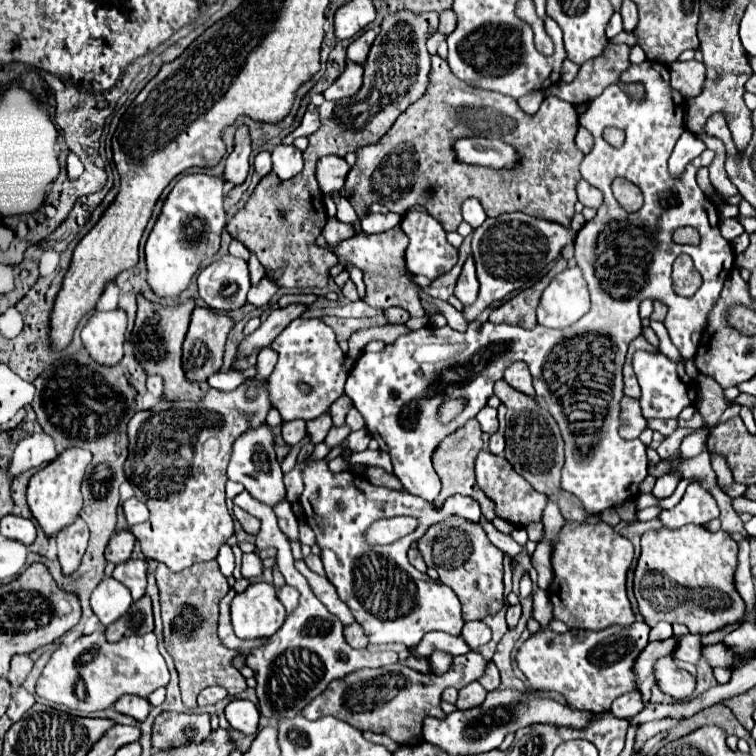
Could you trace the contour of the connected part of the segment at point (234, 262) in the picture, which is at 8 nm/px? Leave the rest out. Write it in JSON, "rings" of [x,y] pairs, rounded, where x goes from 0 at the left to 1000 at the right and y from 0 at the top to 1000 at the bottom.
{"rings":[[[294,337],[262,361],[265,396],[286,411],[310,411],[325,401],[331,382],[328,348],[310,337]]]}

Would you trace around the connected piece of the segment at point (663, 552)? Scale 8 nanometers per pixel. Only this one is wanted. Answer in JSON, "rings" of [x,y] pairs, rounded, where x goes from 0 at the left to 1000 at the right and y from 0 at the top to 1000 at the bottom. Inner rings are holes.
{"rings":[[[905,694],[899,700],[870,700],[849,708],[849,729],[839,753],[839,787],[847,813],[865,829],[873,821],[905,824],[915,840],[937,840],[966,824],[976,824],[987,811],[987,798],[974,782],[971,755],[976,750],[976,718],[958,702],[939,705],[929,694]]]}

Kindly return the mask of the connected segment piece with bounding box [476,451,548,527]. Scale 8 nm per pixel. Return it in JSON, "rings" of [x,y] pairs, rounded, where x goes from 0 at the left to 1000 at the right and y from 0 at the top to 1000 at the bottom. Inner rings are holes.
{"rings":[[[635,597],[632,607],[630,607],[630,636],[632,636],[635,647],[656,665],[659,684],[677,689],[683,697],[693,697],[701,689],[717,687],[717,676],[725,665],[725,657],[720,652],[706,649],[704,642],[698,642],[696,634],[677,620],[677,615],[669,610],[669,604],[651,602],[648,597]]]}

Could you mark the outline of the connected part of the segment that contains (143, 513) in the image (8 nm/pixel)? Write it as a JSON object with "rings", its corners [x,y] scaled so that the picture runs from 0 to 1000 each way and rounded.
{"rings":[[[180,657],[167,660],[167,663],[161,665],[161,671],[164,671],[164,681],[167,681],[172,697],[180,694],[180,692],[190,692],[190,689],[196,687],[196,681],[198,681],[196,671],[193,671],[188,663],[183,663]]]}

